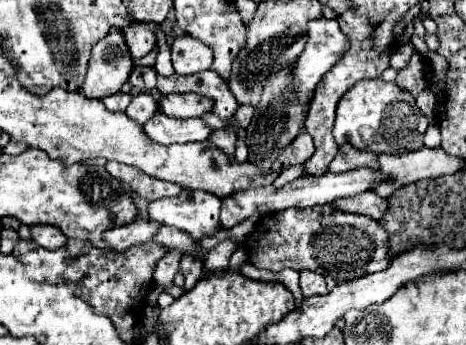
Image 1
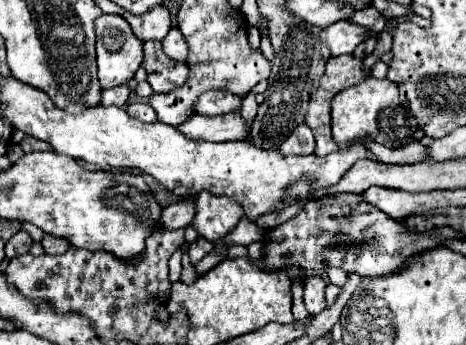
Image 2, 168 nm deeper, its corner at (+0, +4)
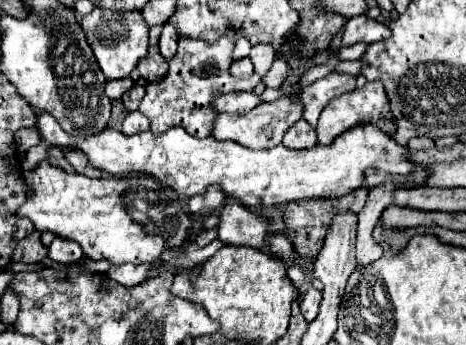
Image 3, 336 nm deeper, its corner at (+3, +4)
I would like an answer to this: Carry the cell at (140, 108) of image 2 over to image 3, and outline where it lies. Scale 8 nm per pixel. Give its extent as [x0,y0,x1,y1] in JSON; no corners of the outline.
[121,112,149,134]

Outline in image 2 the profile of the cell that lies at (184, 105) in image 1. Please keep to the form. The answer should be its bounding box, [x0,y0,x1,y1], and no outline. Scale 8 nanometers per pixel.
[196,90,242,116]

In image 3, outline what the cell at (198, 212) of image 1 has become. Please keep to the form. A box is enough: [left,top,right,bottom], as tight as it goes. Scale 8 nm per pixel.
[219,200,269,248]

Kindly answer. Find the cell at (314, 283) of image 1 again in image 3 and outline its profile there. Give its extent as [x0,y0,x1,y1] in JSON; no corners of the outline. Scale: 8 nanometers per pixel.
[301,286,321,322]

